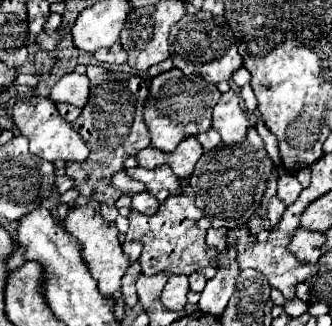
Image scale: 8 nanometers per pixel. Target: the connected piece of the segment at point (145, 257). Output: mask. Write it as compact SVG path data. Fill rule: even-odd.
M184 183L182 195L172 195L160 203L156 215L142 215L130 211L128 221L130 229L126 233L128 241L142 241L144 251L140 255L140 265L144 275L158 275L170 271L170 275L178 273L196 273L200 267L210 265L210 257L206 255L206 231L196 227L196 221L202 217L202 211L194 205L194 193L190 185Z

